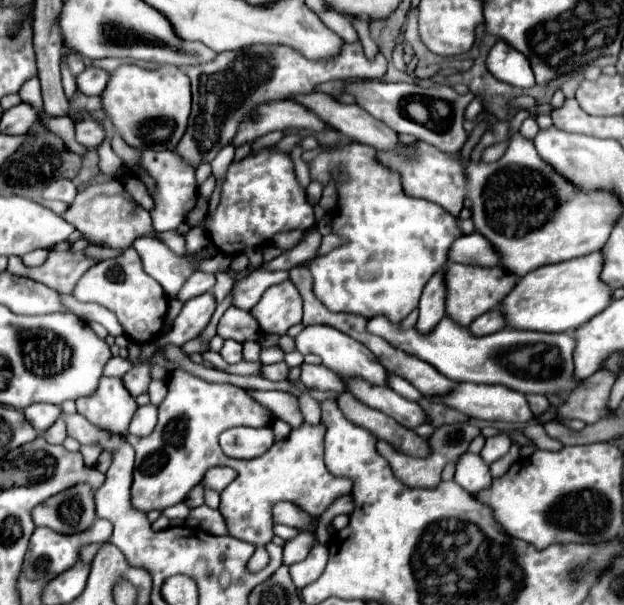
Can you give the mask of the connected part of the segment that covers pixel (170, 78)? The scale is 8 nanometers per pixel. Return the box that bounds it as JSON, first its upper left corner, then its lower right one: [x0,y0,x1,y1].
[102,64,190,150]

